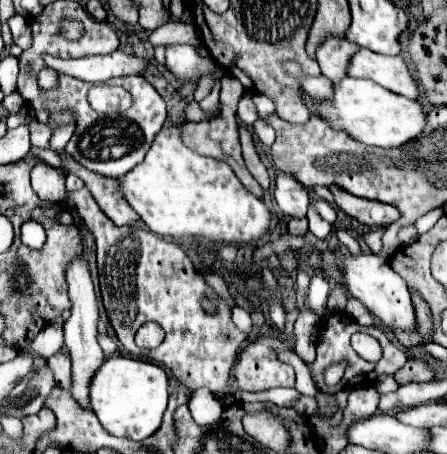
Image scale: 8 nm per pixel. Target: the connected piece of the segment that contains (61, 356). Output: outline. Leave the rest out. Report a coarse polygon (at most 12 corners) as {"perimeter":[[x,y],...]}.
{"perimeter":[[64,350],[48,358],[54,378],[68,388],[70,358]]}

